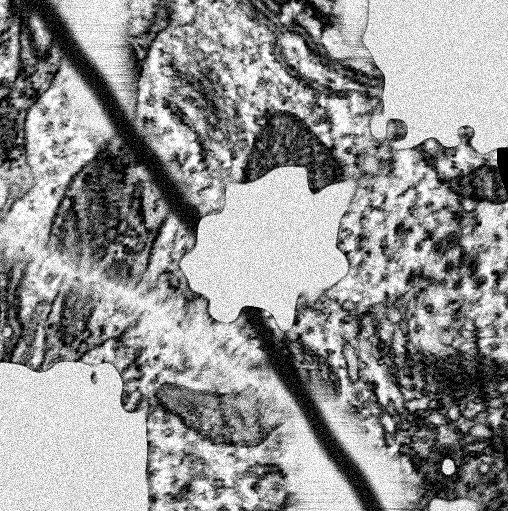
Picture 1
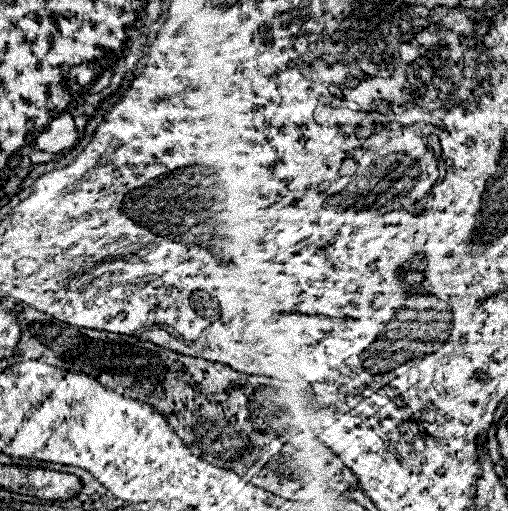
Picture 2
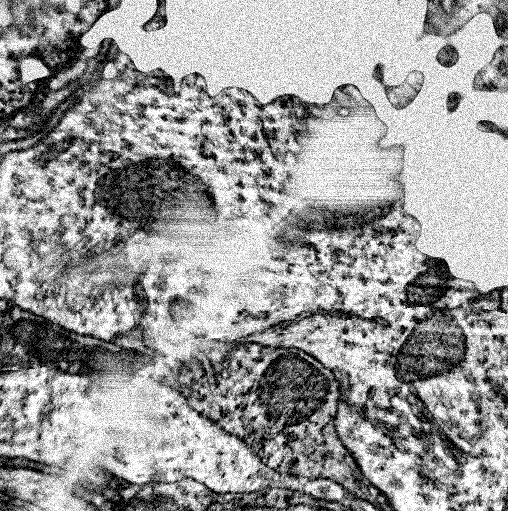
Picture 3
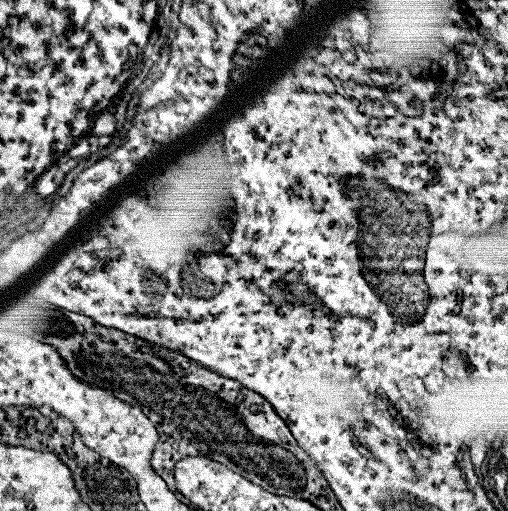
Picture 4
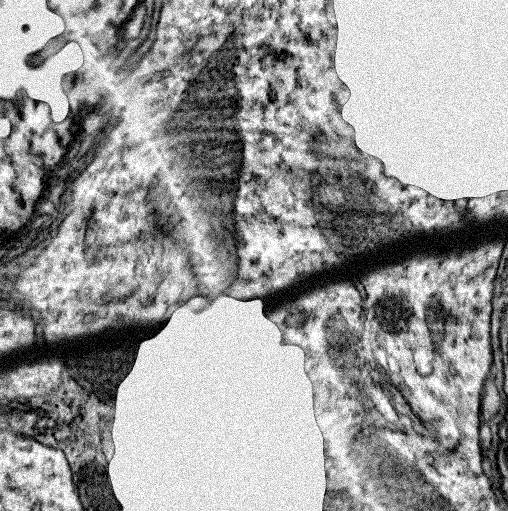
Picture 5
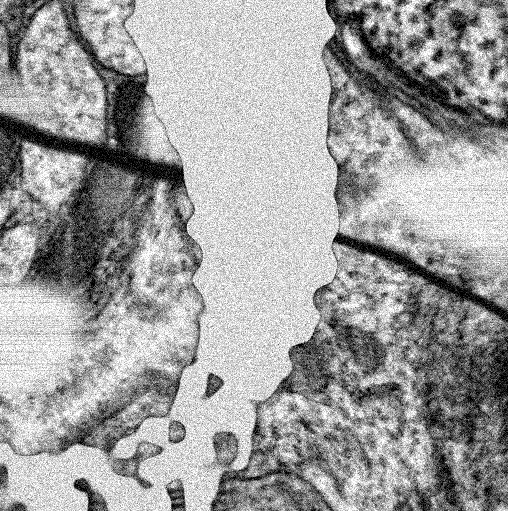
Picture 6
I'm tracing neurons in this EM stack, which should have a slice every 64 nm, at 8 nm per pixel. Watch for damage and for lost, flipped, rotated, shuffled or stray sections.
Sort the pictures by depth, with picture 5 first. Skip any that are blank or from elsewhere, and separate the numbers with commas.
5, 4, 6, 1, 2, 3

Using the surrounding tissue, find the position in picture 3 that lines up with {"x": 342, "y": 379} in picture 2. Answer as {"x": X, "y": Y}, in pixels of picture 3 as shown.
{"x": 372, "y": 382}

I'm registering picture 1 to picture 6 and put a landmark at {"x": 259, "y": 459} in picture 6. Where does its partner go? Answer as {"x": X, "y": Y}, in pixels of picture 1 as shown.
{"x": 280, "y": 503}

